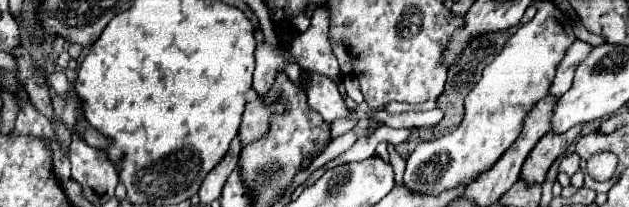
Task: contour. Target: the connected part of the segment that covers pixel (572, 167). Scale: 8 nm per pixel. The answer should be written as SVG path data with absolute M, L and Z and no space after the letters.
M578 153L566 155L560 163L560 171L566 171L568 175L574 175L578 169L580 169L580 155Z

